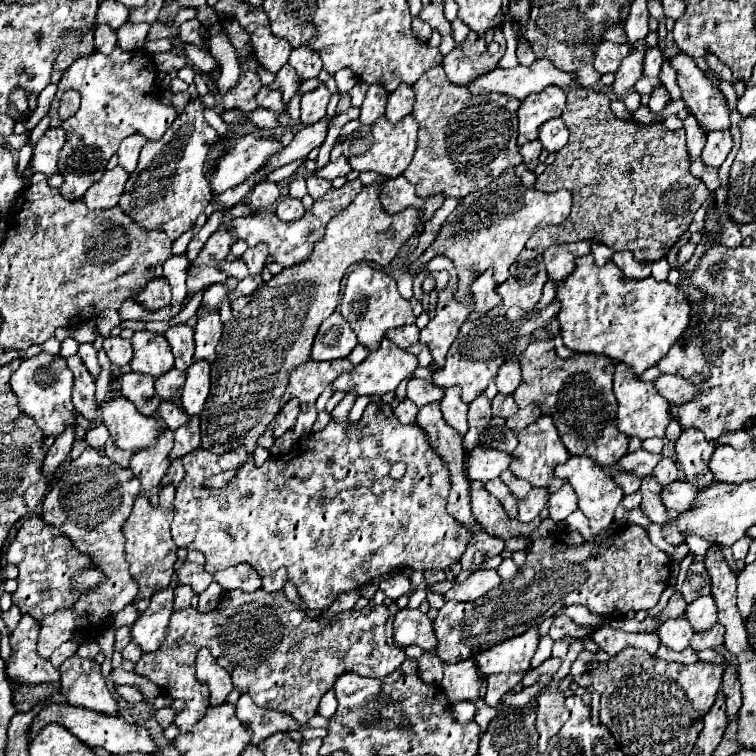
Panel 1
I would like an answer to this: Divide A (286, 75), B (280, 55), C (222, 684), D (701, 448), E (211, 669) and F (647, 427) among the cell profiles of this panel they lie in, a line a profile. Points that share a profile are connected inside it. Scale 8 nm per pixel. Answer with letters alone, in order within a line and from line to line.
A
B
C E
D
F

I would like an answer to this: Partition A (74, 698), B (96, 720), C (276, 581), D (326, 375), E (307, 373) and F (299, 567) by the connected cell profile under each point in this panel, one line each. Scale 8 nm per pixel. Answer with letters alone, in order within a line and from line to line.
A
B
C
D E
F

